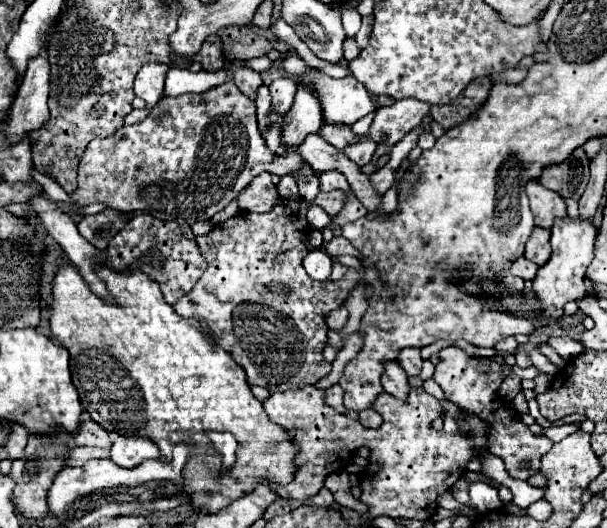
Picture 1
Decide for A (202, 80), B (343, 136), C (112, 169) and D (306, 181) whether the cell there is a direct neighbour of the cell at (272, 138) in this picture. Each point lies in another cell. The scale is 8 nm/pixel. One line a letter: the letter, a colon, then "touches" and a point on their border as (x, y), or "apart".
A: apart
B: apart
C: touches (270, 150)
D: apart

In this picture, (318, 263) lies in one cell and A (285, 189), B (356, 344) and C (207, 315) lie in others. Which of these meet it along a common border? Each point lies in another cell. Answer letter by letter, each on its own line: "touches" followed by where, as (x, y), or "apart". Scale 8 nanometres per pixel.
A: apart
B: apart
C: touches (307, 273)

